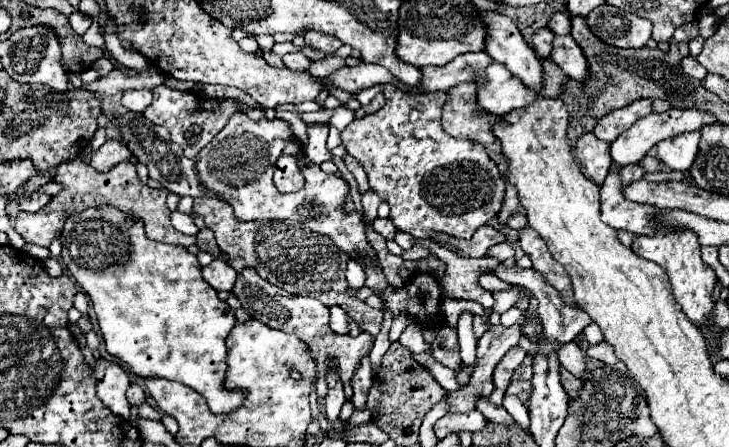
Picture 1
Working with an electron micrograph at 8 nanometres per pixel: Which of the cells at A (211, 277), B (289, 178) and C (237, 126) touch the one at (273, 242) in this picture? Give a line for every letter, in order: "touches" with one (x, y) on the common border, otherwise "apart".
A: touches (231, 266)
B: apart
C: touches (293, 221)

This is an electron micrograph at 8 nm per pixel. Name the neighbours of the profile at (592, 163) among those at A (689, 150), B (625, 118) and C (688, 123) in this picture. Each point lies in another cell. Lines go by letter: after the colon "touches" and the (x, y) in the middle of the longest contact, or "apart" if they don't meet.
A: apart
B: touches (599, 138)
C: touches (609, 152)

